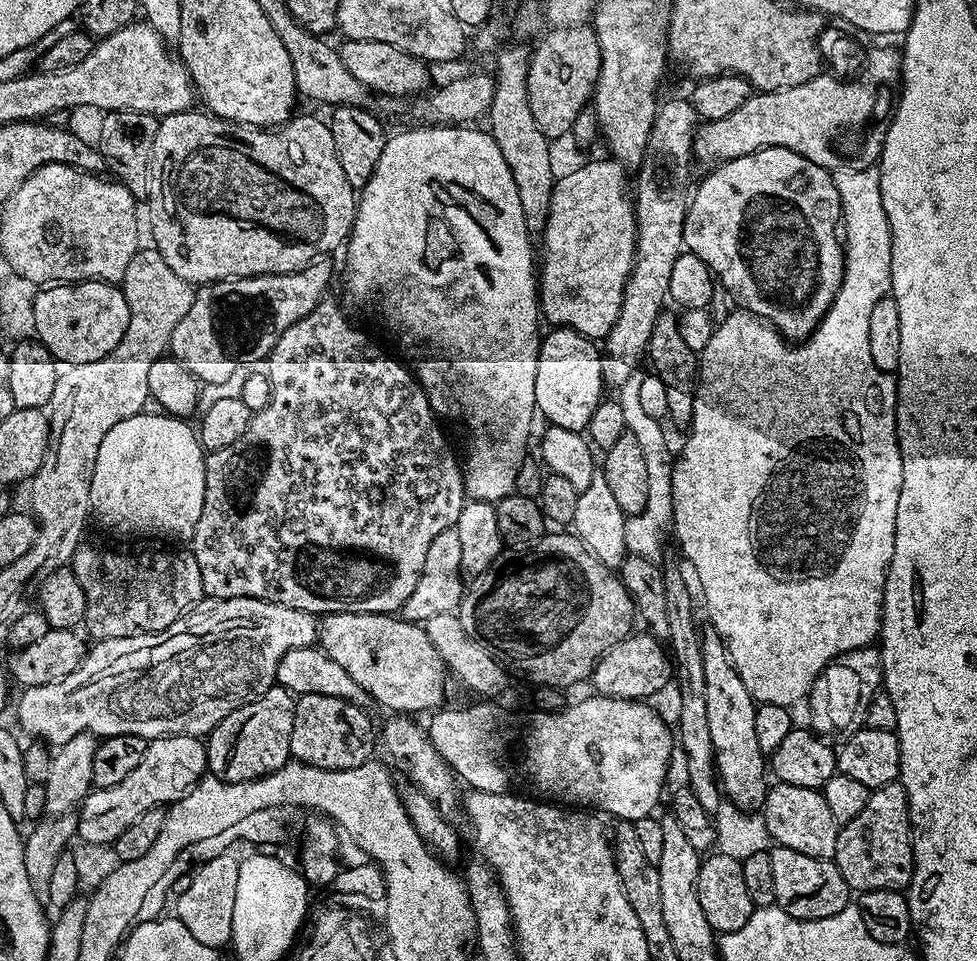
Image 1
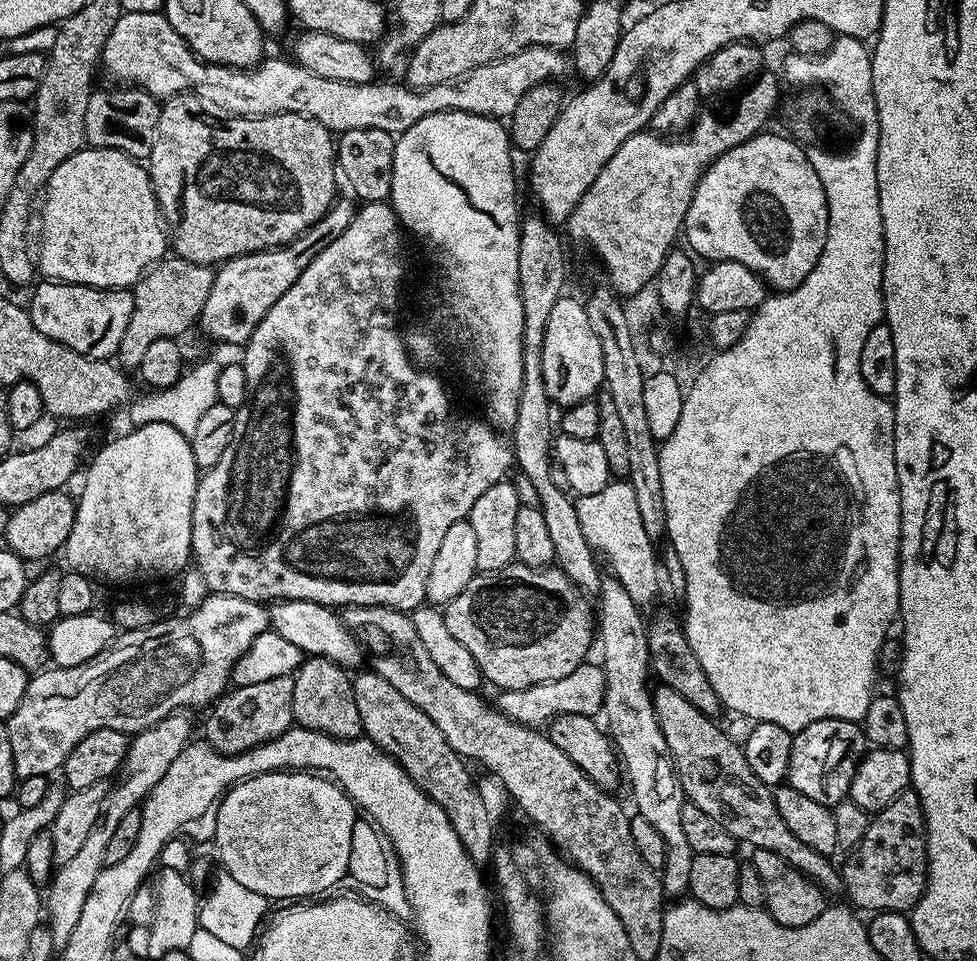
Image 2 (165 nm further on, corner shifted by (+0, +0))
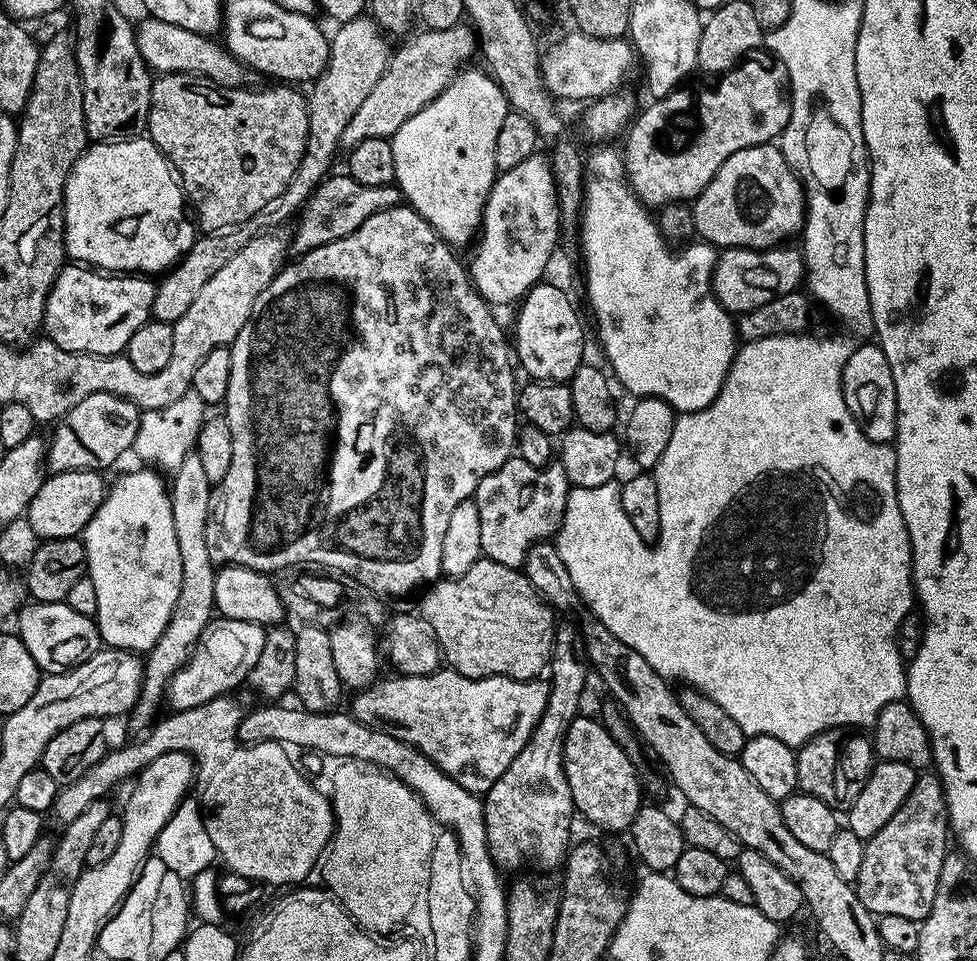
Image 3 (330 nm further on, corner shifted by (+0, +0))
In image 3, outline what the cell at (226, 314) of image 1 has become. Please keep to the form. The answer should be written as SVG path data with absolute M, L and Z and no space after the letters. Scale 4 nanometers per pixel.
M347 174L329 175L316 187L315 194L309 198L295 221L296 233L291 233L290 248L293 253L303 254L314 250L318 246L326 246L326 242L334 242L338 238L346 238L366 218L378 214L382 210L390 210L401 203L402 193L399 187L387 184L386 186L362 186L353 176Z

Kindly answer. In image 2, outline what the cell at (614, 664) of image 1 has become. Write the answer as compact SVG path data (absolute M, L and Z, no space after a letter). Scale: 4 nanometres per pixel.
M585 662L578 666L578 670L566 674L566 678L535 684L526 690L501 691L497 695L500 697L494 700L494 704L503 716L508 716L520 724L526 724L529 728L539 729L552 721L555 716L562 714L595 717L604 707L605 690L606 678L603 667L596 662Z

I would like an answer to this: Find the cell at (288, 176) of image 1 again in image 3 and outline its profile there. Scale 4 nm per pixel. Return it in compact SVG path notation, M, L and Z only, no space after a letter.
M166 72L157 75L152 81L147 139L154 141L160 153L168 157L168 163L172 165L183 187L185 197L191 203L192 200L196 203L196 212L200 215L198 224L205 233L215 234L221 230L227 230L261 212L266 202L274 202L274 198L278 198L286 191L298 170L298 164L302 162L302 154L306 150L308 141L308 101L305 93L303 91L300 93L300 90L284 82L276 82L271 86L273 88L248 88L249 86L221 88L219 84L213 84L202 76L188 76L185 72Z

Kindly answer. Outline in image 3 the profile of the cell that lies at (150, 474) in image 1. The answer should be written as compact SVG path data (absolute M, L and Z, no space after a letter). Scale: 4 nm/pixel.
M142 469L111 481L102 506L98 506L94 518L90 518L82 533L88 559L86 575L94 582L94 595L98 597L94 619L101 641L107 647L137 654L147 654L158 638L162 638L162 630L166 630L174 606L178 606L178 593L182 590L182 558L178 555L178 538L174 538L170 488L159 471Z

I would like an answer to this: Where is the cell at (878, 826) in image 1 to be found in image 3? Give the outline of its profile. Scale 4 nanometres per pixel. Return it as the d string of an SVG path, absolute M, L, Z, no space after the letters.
M921 771L910 794L906 794L906 802L902 802L890 822L865 843L862 870L858 870L854 885L858 898L862 898L862 906L877 918L917 922L926 919L940 885L942 862L950 851L948 840L950 844L944 784L935 771Z

